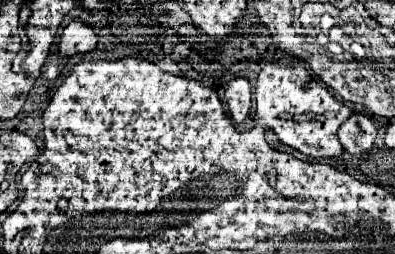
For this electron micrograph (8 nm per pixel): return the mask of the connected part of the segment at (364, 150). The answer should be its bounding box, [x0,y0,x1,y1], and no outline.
[340,114,376,154]

